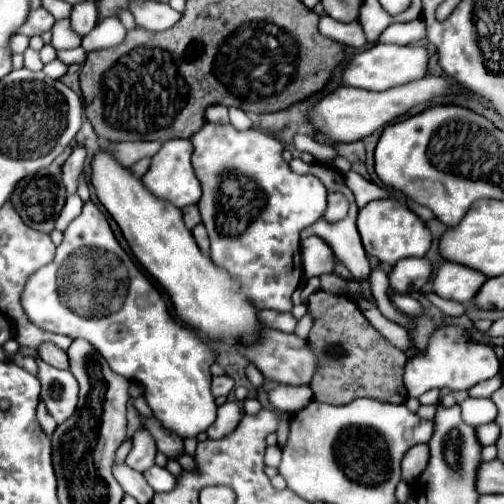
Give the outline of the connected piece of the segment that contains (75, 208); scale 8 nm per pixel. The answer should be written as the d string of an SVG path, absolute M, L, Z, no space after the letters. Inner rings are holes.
M68 195L66 205L64 205L64 209L62 209L62 213L60 213L58 221L56 221L56 229L64 231L64 229L68 227L68 223L70 223L74 217L80 215L80 209L82 209L82 199L80 199L78 195Z

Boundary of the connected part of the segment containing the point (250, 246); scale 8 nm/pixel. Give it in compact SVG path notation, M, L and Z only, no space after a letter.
M206 121L198 133L190 137L194 147L192 167L202 185L202 197L198 201L202 223L210 235L210 257L216 265L222 265L238 283L240 291L254 301L260 309L290 311L292 293L302 281L302 257L300 257L300 231L318 221L326 211L324 183L314 175L294 173L282 157L284 145L274 135L260 129L238 131L236 127Z

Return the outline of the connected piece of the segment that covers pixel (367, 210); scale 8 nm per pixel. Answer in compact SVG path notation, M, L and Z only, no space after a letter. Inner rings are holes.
M380 199L370 201L358 211L358 231L364 243L364 249L370 257L376 257L382 265L394 265L406 257L424 257L432 245L432 235L422 219L412 213L398 199Z

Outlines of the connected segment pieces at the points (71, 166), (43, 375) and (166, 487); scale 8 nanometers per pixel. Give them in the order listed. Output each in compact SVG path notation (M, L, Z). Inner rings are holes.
M76 145L72 155L68 157L68 161L64 163L62 167L62 175L64 175L64 185L68 189L68 193L76 193L76 179L82 171L82 165L84 165L84 159L86 159L86 147L84 145Z
M38 361L38 381L42 385L40 399L46 403L50 415L62 423L66 421L78 405L78 385L70 371L56 369L44 361Z
M150 467L148 471L144 471L144 479L148 481L148 485L158 493L158 491L170 491L176 487L176 479L164 469L164 467Z

